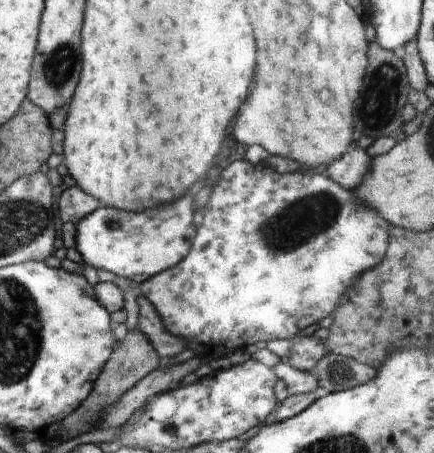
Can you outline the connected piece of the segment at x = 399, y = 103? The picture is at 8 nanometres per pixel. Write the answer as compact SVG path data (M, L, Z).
M371 42L369 44L369 66L365 70L363 86L359 90L357 120L353 122L353 128L361 132L363 136L373 139L390 137L404 123L401 110L408 103L409 90L404 62L391 50L385 50L379 44Z

